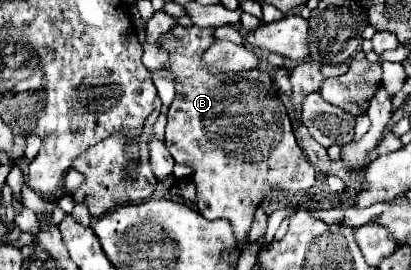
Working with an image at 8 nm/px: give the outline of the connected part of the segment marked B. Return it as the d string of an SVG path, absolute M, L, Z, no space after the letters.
M181 27L167 31L161 39L161 45L169 53L167 69L177 75L177 97L173 99L167 113L167 129L165 141L167 149L173 155L175 163L189 165L193 171L193 183L197 185L198 212L208 220L229 219L237 249L245 251L249 229L253 223L253 213L257 209L255 203L261 203L265 193L271 187L281 187L285 191L307 191L315 185L315 169L299 149L295 135L291 131L291 121L287 117L285 105L277 97L277 91L271 83L271 75L263 69L251 69L243 73L225 73L225 75L209 75L201 63L203 51L213 43L213 29L201 27Z

